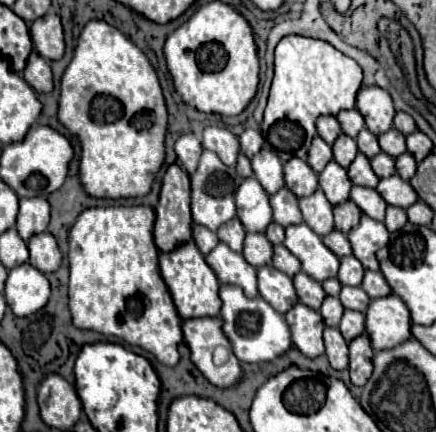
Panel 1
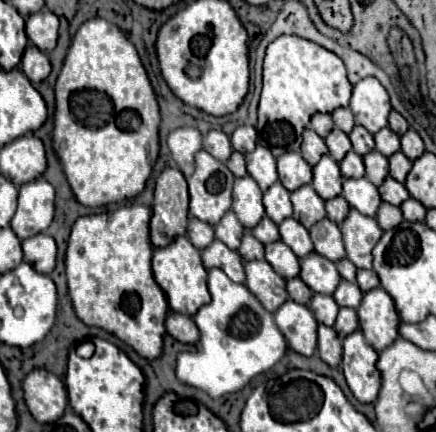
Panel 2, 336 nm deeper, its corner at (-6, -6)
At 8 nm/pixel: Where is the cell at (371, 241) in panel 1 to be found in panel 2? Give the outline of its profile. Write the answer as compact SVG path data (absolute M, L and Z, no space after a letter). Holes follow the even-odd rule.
M350 210L340 226L346 246L346 258L356 268L372 268L372 248L378 244L382 230L376 218L364 216L358 210Z

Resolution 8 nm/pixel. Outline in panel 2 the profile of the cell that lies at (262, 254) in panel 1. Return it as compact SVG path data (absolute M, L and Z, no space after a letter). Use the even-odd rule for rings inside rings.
M246 232L242 238L242 246L238 248L238 254L244 262L250 260L264 260L264 244L252 236L252 232Z

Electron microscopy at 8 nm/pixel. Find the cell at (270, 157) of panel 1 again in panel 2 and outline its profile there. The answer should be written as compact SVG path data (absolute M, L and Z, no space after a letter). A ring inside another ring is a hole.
M258 144L254 152L246 154L246 168L248 168L248 174L258 182L262 192L266 192L274 182L278 182L276 158L272 156L270 148L262 144Z

